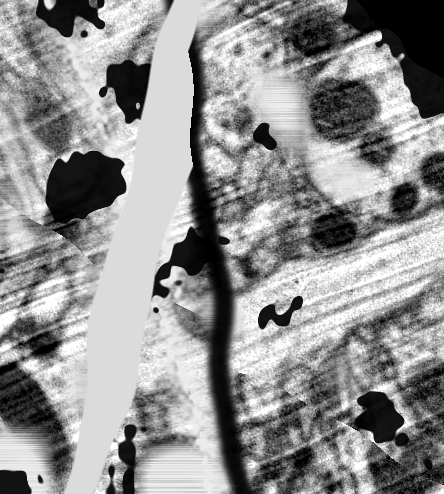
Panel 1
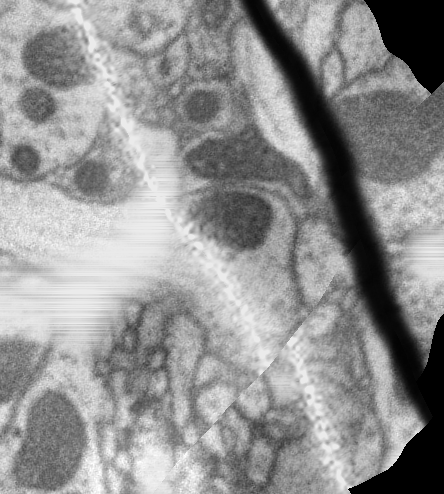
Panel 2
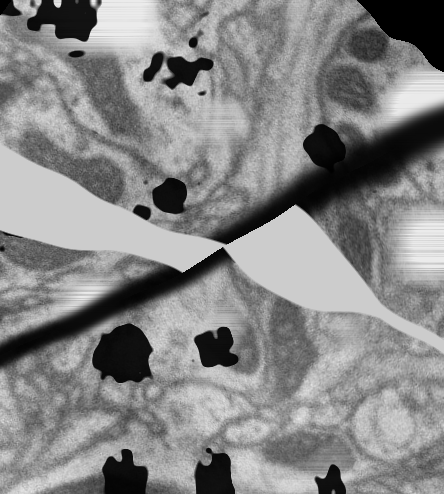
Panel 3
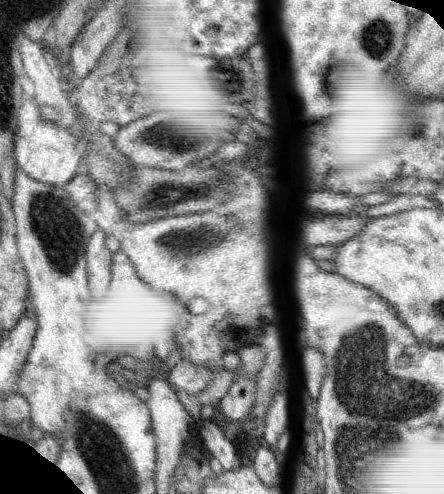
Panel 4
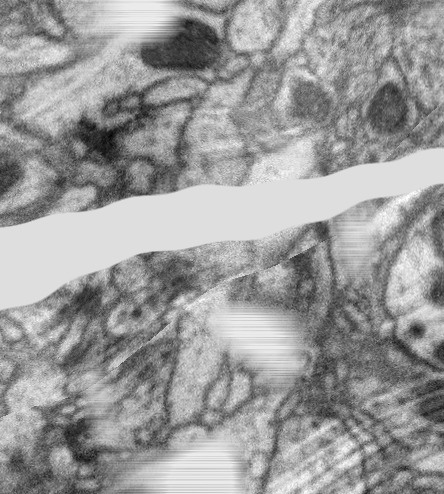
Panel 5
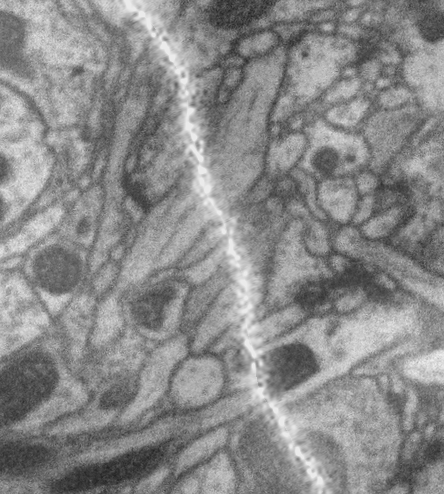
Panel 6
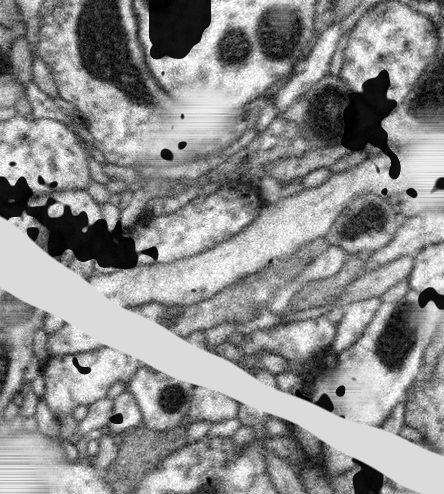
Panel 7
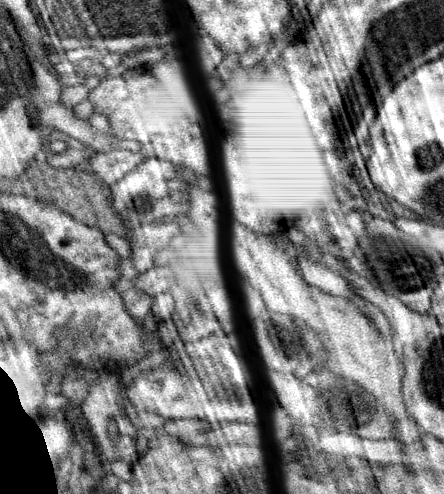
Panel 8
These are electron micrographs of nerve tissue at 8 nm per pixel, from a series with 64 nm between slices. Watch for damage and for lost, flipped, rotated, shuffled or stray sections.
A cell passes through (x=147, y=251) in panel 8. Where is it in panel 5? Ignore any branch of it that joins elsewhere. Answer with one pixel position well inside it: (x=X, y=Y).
(x=129, y=271)

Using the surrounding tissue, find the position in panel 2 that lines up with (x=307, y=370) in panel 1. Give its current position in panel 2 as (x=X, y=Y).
(x=152, y=303)

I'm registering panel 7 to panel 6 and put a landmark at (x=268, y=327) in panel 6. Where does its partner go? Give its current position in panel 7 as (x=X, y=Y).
(x=355, y=322)

